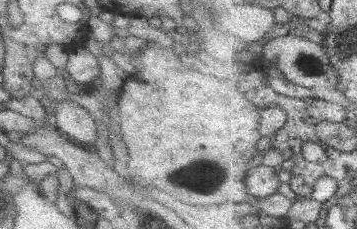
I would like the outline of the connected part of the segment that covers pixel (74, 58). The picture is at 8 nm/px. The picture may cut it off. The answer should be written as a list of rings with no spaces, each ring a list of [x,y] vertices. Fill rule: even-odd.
[[[84,47],[67,53],[65,65],[67,77],[70,77],[77,85],[94,86],[100,75],[97,59]]]

